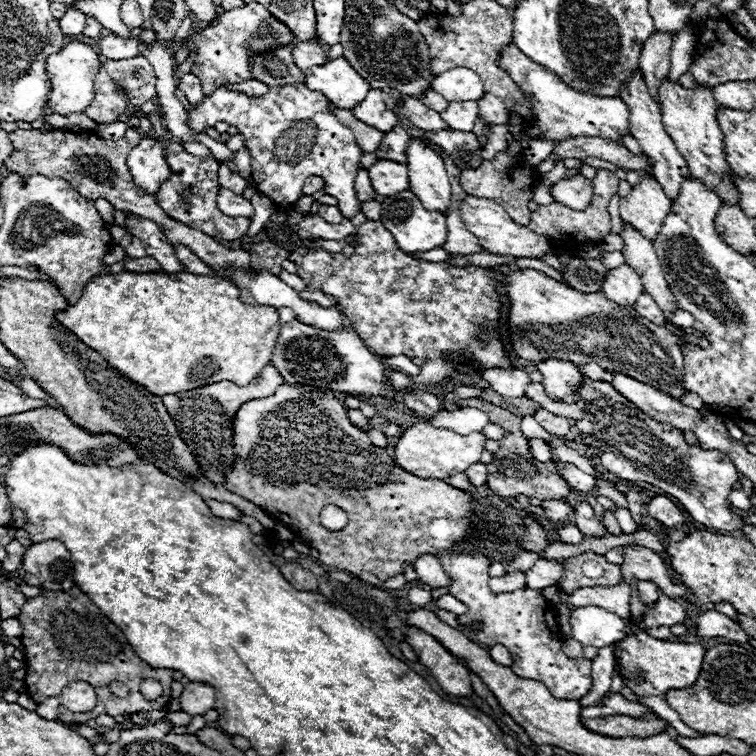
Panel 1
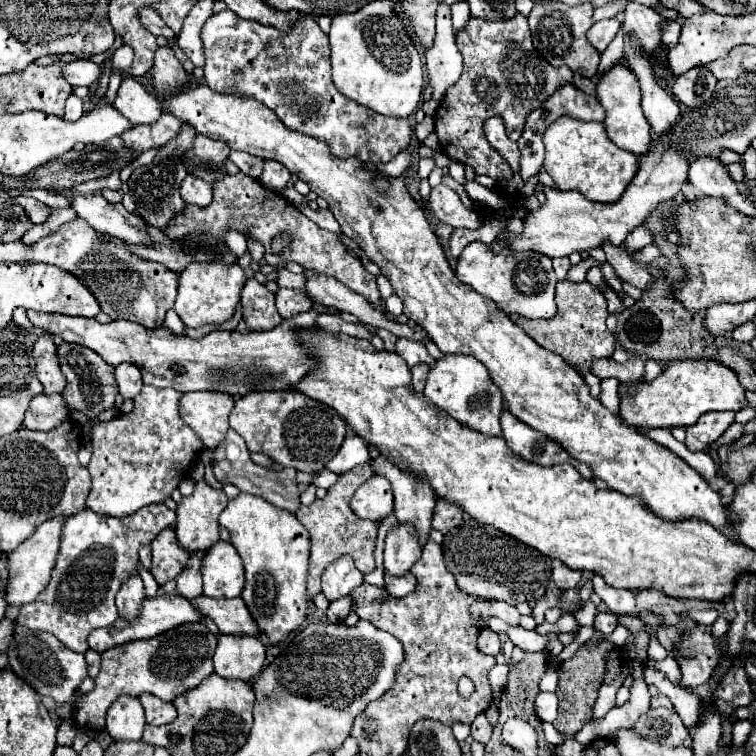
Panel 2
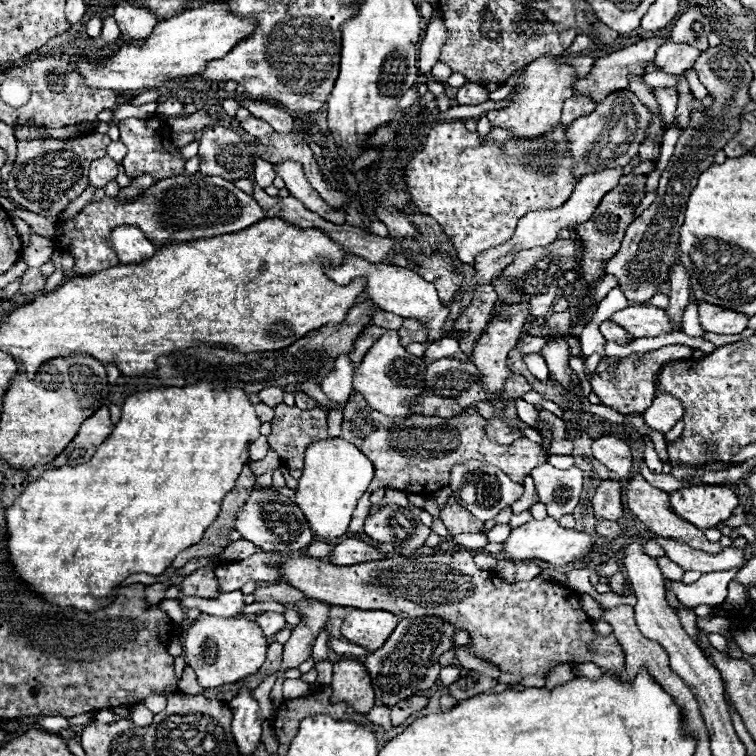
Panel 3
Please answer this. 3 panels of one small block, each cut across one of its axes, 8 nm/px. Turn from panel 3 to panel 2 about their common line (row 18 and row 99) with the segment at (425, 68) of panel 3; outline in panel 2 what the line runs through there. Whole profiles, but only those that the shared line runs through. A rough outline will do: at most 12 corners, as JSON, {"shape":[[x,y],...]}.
{"shape":[[438,6],[436,42],[426,52],[432,100],[462,74],[450,8]]}

